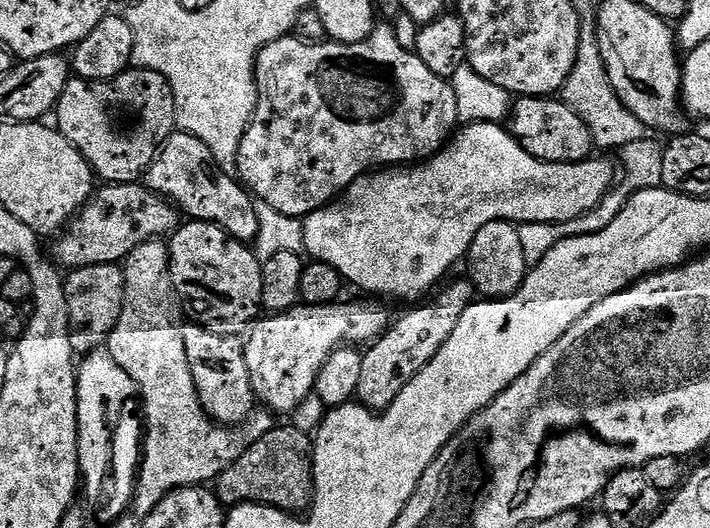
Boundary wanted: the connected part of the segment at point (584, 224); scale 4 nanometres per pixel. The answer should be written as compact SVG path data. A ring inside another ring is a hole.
M645 138L638 142L633 142L626 146L620 153L619 163L622 165L622 172L628 177L625 178L624 184L628 189L613 187L611 192L607 192L602 198L602 202L594 210L590 210L584 216L574 218L570 222L562 222L561 224L547 224L546 222L534 222L533 224L522 224L518 227L518 239L522 242L522 250L526 253L526 262L529 266L542 262L542 258L546 258L546 254L550 254L550 250L554 250L554 246L558 246L558 242L562 242L566 238L574 238L582 234L594 234L598 230L602 230L606 226L610 226L610 222L614 222L614 218L623 210L625 202L628 201L630 193L641 192L647 188L659 188L662 185L662 158L664 157L664 144L661 141Z

